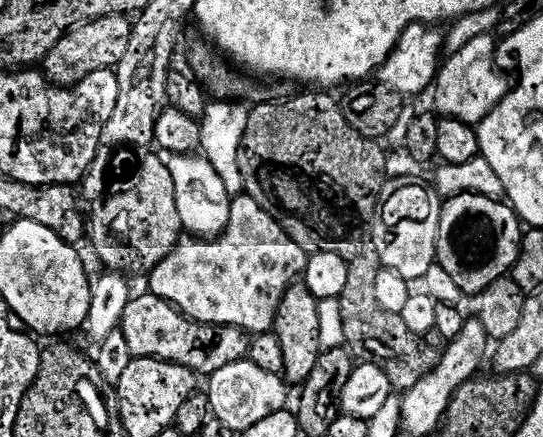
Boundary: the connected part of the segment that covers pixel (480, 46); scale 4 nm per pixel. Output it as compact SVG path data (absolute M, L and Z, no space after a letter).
M486 34L477 36L460 49L460 52L449 55L441 63L438 71L438 77L432 87L432 95L434 94L434 102L438 105L437 113L442 118L455 118L464 124L477 127L479 122L486 119L494 110L496 103L500 98L500 89L498 90L498 70L494 67L494 50L496 54L496 38L494 34Z

